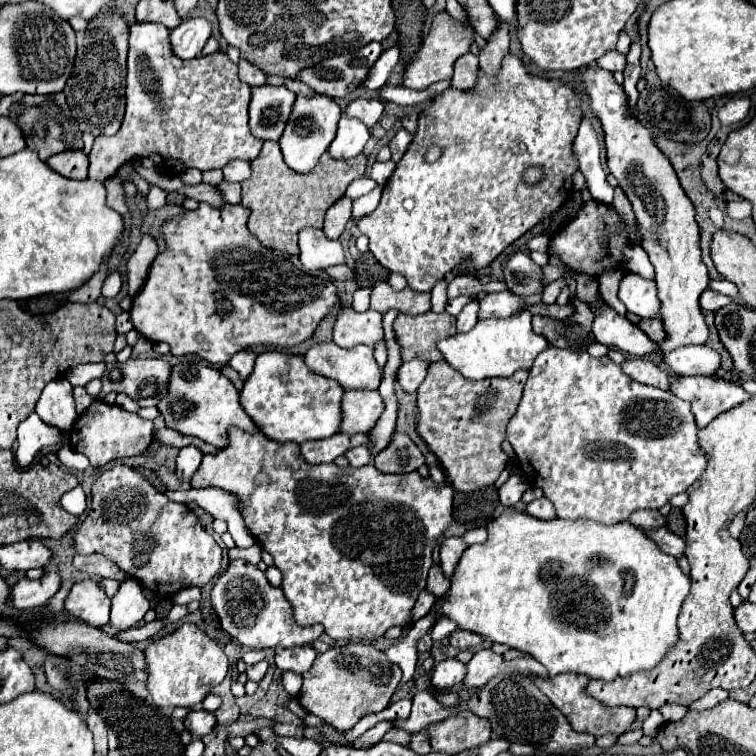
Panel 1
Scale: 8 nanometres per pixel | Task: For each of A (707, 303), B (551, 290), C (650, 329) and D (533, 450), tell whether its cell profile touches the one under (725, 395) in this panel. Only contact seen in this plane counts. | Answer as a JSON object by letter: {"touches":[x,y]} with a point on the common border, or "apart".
{"A":"apart","B":"apart","C":"apart","D":{"touches":[688,403]}}

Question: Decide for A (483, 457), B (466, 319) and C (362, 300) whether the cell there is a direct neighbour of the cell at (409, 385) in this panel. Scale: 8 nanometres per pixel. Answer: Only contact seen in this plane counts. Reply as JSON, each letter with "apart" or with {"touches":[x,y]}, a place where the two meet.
{"A":{"touches":[423,379]},"B":"apart","C":"apart"}

